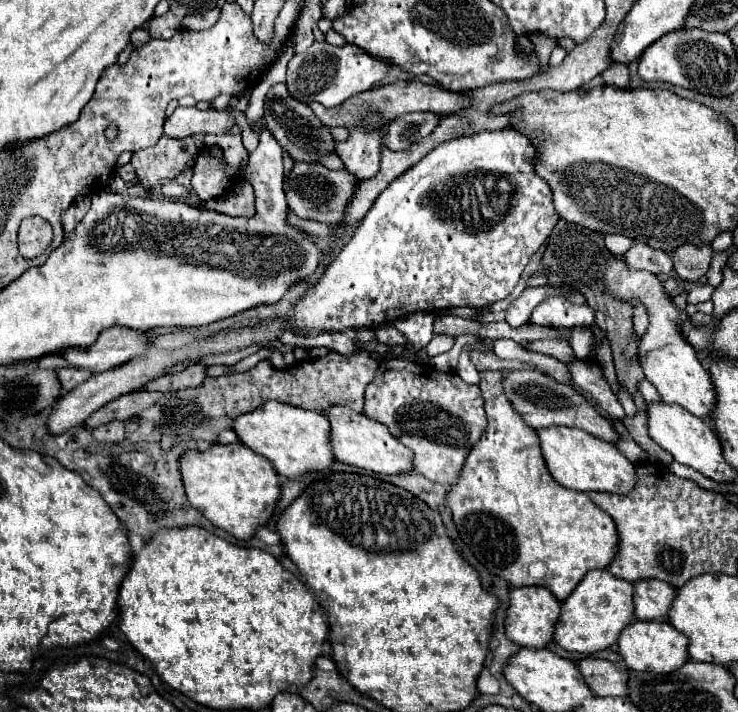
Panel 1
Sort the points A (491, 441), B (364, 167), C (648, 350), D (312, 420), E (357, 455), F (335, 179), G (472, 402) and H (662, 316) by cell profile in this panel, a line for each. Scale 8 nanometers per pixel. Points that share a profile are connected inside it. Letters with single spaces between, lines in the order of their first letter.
A
B
C H
D
E
F
G

